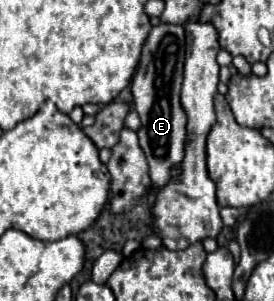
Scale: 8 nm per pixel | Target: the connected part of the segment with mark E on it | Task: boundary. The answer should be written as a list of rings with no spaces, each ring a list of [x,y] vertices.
[[[159,24],[151,30],[137,74],[133,78],[133,104],[141,118],[139,144],[149,160],[151,180],[157,188],[169,180],[169,168],[181,160],[181,140],[185,140],[185,116],[181,116],[181,76],[185,62],[185,28],[179,24]]]

